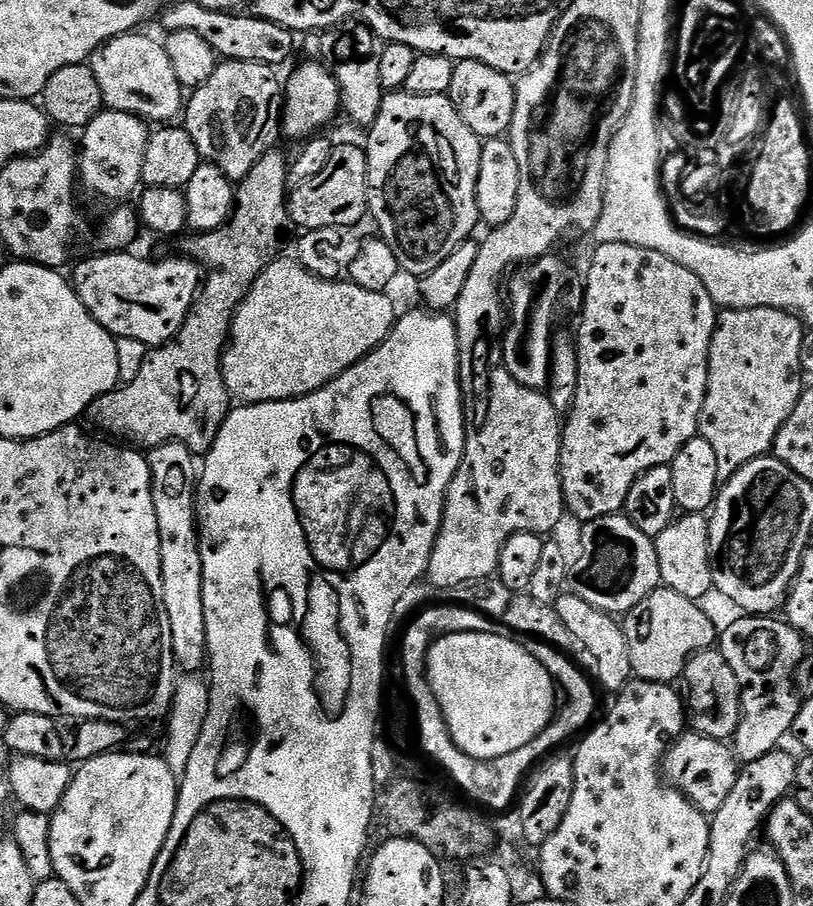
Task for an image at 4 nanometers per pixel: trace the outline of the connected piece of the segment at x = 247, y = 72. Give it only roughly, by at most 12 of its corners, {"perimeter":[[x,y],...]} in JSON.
{"perimeter":[[224,60],[187,97],[201,161],[239,182],[269,151],[282,76]]}

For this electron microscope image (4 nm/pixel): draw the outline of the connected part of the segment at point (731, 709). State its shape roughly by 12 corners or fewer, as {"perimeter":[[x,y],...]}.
{"perimeter":[[724,655],[693,656],[683,684],[691,727],[731,741],[740,687]]}

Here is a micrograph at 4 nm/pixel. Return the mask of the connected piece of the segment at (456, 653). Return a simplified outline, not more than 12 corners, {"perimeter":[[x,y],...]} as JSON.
{"perimeter":[[463,632],[428,650],[428,685],[475,760],[522,750],[558,708],[519,639]]}

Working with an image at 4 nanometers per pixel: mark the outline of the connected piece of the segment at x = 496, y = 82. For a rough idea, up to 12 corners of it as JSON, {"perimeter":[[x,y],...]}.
{"perimeter":[[462,60],[447,97],[481,141],[514,118],[513,77]]}

